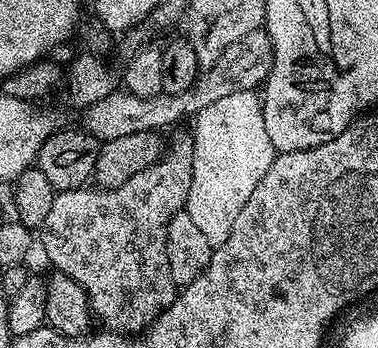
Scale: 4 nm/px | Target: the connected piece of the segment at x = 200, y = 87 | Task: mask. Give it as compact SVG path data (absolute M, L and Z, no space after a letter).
M259 29L252 33L244 33L224 49L224 53L212 69L202 71L198 79L184 93L172 93L171 95L157 95L156 97L136 97L125 89L116 89L102 101L96 101L91 107L81 112L81 126L96 136L99 141L115 139L116 137L128 137L131 133L144 133L145 131L165 132L165 127L178 123L181 119L189 120L200 113L212 101L220 101L228 97L233 91L254 91L265 84L270 76L270 63L274 60L274 54L270 48L270 38L265 29Z

